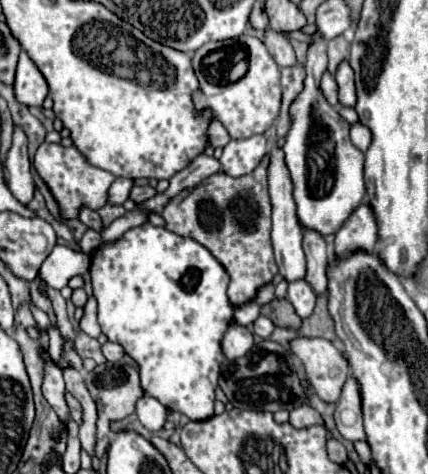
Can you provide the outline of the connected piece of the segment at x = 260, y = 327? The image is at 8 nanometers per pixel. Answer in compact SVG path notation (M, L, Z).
M263 315L253 323L253 331L255 331L261 339L269 339L269 335L273 333L273 329L275 329L273 321L269 321L269 319L263 317Z

